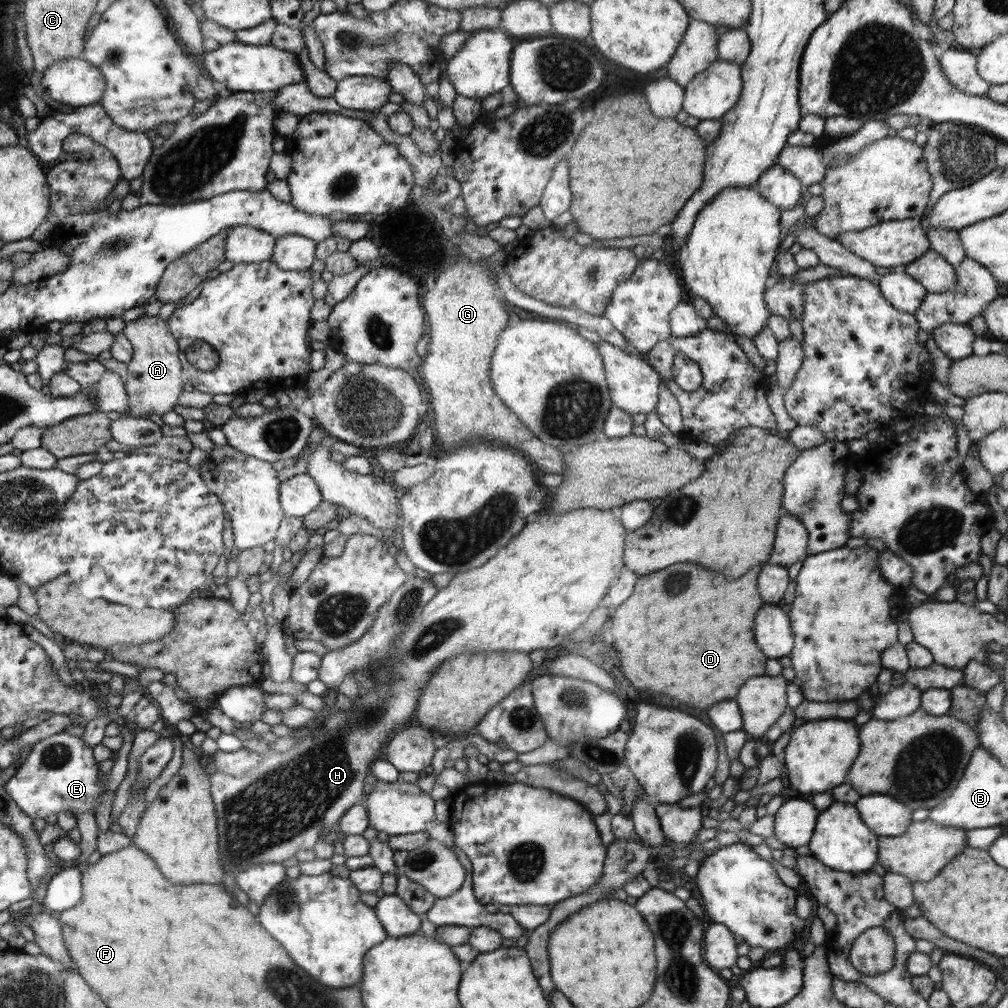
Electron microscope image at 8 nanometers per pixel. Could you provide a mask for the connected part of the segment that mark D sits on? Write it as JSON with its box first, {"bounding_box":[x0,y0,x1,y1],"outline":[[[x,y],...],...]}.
{"bounding_box":[612,562,767,708],"outline":[[[681,562],[666,567],[665,569],[639,576],[638,582],[634,587],[634,594],[614,612],[612,616],[612,632],[616,632],[616,638],[614,638],[614,644],[622,656],[622,672],[624,676],[632,682],[632,686],[640,688],[640,690],[648,690],[648,692],[658,692],[658,694],[668,694],[684,704],[690,704],[694,708],[708,708],[716,702],[722,702],[722,700],[730,700],[738,694],[742,682],[746,682],[746,678],[752,678],[756,676],[762,676],[765,674],[765,662],[767,656],[756,646],[754,642],[754,616],[756,612],[764,606],[764,601],[760,596],[757,586],[757,578],[760,574],[761,568],[764,564],[756,565],[750,568],[744,576],[740,578],[726,578],[724,574],[714,574],[710,570],[706,570],[704,566],[698,566],[694,562]]]}

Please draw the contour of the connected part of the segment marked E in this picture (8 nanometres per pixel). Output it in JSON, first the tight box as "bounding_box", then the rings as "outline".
{"bounding_box":[5,732,110,820],"outline":[[[66,732],[54,734],[34,744],[34,748],[29,752],[16,774],[7,780],[5,789],[18,808],[23,810],[32,820],[46,818],[50,814],[58,814],[64,810],[71,812],[75,817],[88,808],[94,809],[95,813],[95,808],[106,790],[106,783],[110,780],[110,776],[98,776],[99,763],[94,759],[92,751],[93,748],[88,748],[80,736],[72,736]]]}

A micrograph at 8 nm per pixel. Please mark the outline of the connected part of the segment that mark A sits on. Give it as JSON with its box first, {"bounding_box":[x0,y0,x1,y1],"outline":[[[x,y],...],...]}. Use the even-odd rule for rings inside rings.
{"bounding_box":[123,314,184,418],"outline":[[[144,314],[138,319],[127,322],[123,333],[133,347],[132,361],[128,363],[128,381],[126,381],[129,412],[124,415],[140,418],[148,417],[151,412],[160,416],[170,412],[178,404],[184,382],[182,382],[182,366],[178,356],[179,342],[170,330],[168,320],[163,320],[159,315]]]}

